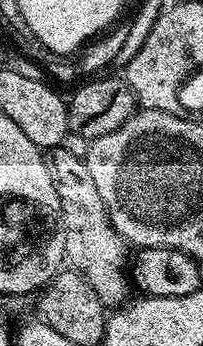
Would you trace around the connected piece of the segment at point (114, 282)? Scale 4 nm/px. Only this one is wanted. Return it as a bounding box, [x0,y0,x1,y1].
[44,145,130,307]

